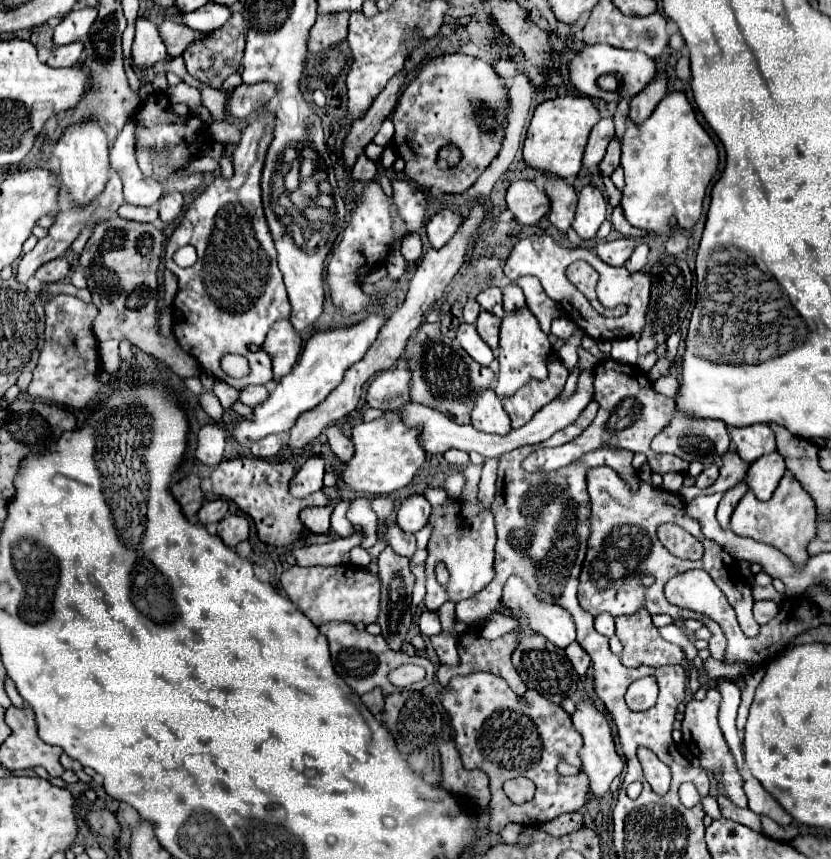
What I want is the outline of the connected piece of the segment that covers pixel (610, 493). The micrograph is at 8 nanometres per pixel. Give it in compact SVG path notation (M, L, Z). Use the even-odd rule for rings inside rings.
M611 467L591 469L587 475L587 491L591 497L591 539L589 539L589 549L587 549L587 557L581 571L581 583L579 583L579 603L587 613L591 613L593 617L601 613L611 613L617 617L617 615L631 615L639 611L641 607L645 607L651 615L667 613L675 621L699 619L711 631L711 641L709 641L711 657L723 661L727 639L723 631L719 629L719 625L711 621L709 617L703 617L701 613L693 613L689 609L669 605L669 601L665 601L665 595L663 595L663 585L677 573L683 573L687 569L703 569L713 575L713 581L717 583L719 589L723 589L731 607L737 611L741 631L747 637L755 637L759 633L759 623L755 623L751 613L753 595L751 595L751 585L747 577L743 578L739 575L737 561L733 557L729 561L729 553L725 549L721 549L715 541L703 537L699 523L685 515L685 503L679 497L675 497L669 491L653 489L651 485L643 481L639 491L629 491L629 487L619 479L619 475ZM663 523L675 523L683 527L685 531L689 531L695 539L703 543L705 555L699 561L683 561L671 555L657 539L657 527ZM727 567L729 567L729 575L727 575ZM643 575L655 577L655 585L651 589L643 587L637 581Z

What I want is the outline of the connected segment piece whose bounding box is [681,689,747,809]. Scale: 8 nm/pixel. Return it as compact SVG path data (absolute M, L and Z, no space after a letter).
M709 689L707 691L707 697L703 701L697 701L697 699L691 699L687 703L687 709L685 709L685 717L681 721L682 741L689 739L689 747L693 751L693 755L699 759L701 767L707 769L707 771L715 771L717 767L723 769L723 785L725 785L725 791L727 795L731 797L731 801L745 809L747 807L747 795L743 791L743 783L745 779L739 775L739 771L735 769L735 759L727 747L727 741L721 733L721 727L719 727L719 705L721 705L721 693L717 689Z

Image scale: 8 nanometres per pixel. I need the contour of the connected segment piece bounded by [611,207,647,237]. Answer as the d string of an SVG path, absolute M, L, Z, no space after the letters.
M615 207L615 209L613 209L611 223L613 223L613 227L615 227L615 229L617 229L621 235L625 235L625 237L643 237L643 235L647 233L647 231L641 231L641 229L631 227L631 225L625 221L625 217L623 217L621 207Z

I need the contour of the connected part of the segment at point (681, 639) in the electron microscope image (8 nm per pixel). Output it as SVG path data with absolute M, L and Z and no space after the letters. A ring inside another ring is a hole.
M677 625L661 627L659 633L661 633L663 639L667 639L667 641L675 641L679 647L683 647L683 651L685 651L685 655L687 655L687 665L685 665L685 669L687 669L687 675L689 675L689 671L693 669L693 657L697 657L697 649L693 647L693 643L685 637L683 629L677 627Z

